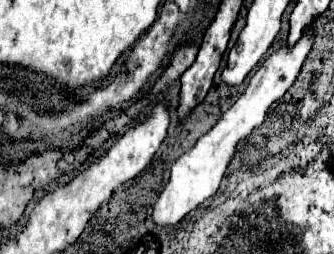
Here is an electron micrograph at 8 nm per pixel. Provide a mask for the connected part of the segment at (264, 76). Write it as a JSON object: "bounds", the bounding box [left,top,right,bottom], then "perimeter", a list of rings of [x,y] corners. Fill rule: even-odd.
{"bounds":[153,28,313,226],"perimeter":[[[313,28],[305,30],[305,36],[293,48],[285,46],[285,48],[277,50],[273,56],[269,56],[261,64],[261,68],[255,72],[255,76],[251,78],[247,90],[231,106],[231,110],[227,110],[221,116],[221,120],[205,136],[201,136],[189,152],[185,152],[183,156],[179,156],[175,160],[175,164],[171,168],[171,178],[169,178],[167,186],[163,188],[163,192],[159,194],[159,200],[153,206],[153,222],[157,226],[175,226],[177,222],[183,220],[183,216],[187,216],[193,208],[197,208],[201,202],[205,202],[219,190],[219,184],[227,172],[227,166],[237,152],[237,144],[241,140],[245,140],[253,130],[263,126],[271,104],[277,102],[279,98],[283,98],[283,94],[295,82],[295,78],[301,70],[301,64],[303,64],[305,56],[309,54],[311,38],[313,38]]]}

